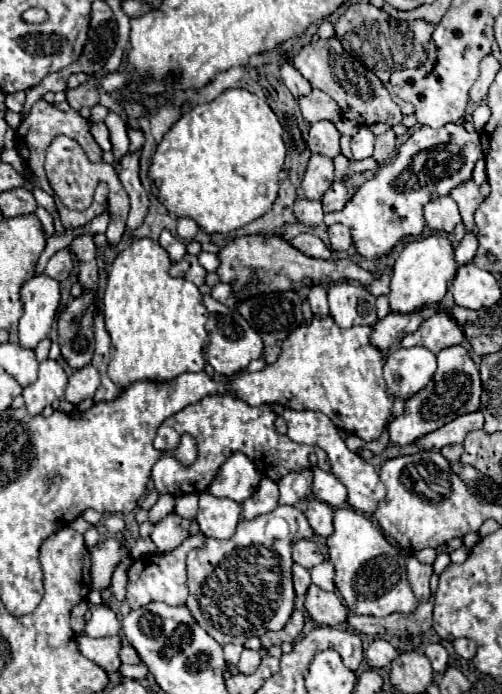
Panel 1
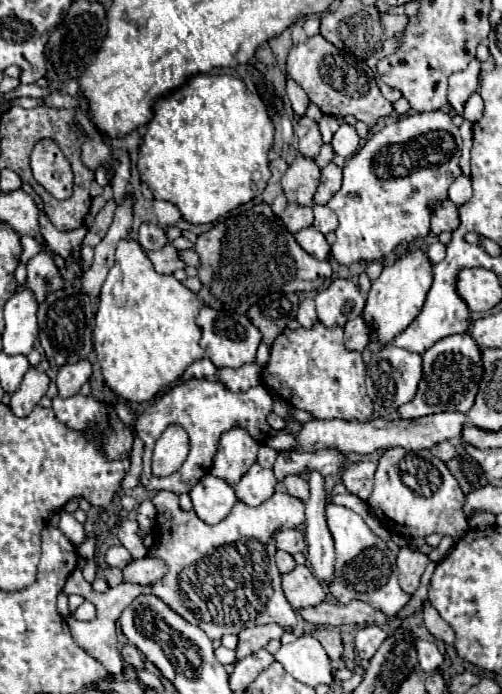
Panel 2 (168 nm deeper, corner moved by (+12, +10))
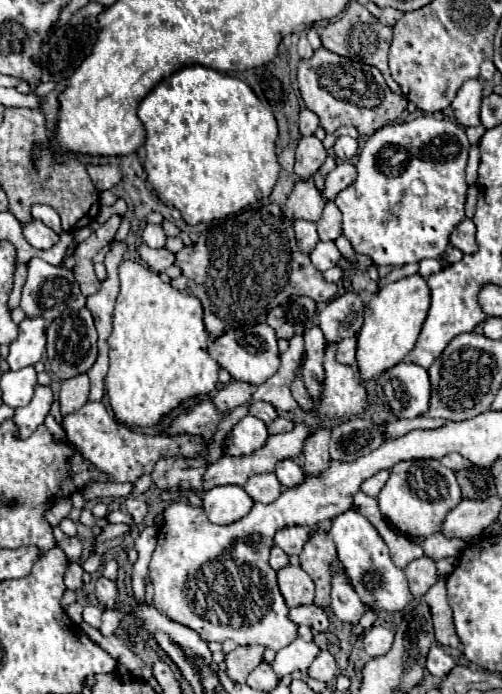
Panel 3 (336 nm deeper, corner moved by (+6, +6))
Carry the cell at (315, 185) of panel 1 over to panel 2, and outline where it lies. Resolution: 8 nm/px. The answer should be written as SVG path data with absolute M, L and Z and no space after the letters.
M296 157L294 163L288 167L282 187L288 201L298 205L312 205L312 195L320 183L320 167L308 157Z

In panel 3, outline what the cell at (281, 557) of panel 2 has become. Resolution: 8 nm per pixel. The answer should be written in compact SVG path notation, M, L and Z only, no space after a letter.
M274 545L274 547L272 547L272 553L270 553L270 567L272 567L272 569L282 569L282 567L286 567L286 565L288 565L288 555Z

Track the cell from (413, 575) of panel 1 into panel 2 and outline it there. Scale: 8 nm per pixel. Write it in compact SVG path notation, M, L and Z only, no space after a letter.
M400 549L398 553L398 569L400 569L400 587L412 595L418 589L420 577L428 565L428 557L420 551Z

